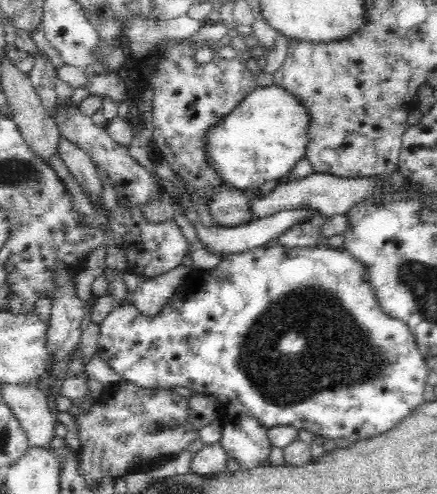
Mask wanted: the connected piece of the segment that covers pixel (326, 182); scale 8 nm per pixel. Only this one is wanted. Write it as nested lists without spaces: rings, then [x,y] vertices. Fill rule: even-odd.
[[[312,173],[306,178],[293,180],[290,182],[281,182],[276,188],[272,189],[268,194],[261,195],[254,192],[250,193],[251,209],[253,218],[264,218],[278,210],[286,210],[290,207],[308,207],[312,206],[319,210],[322,218],[334,215],[344,215],[346,210],[350,210],[350,206],[354,206],[354,202],[358,202],[364,195],[370,194],[370,184],[372,177],[364,178],[344,178],[331,175],[330,173]]]

